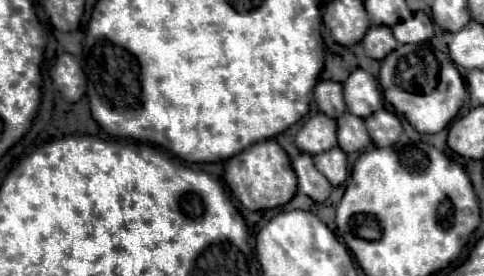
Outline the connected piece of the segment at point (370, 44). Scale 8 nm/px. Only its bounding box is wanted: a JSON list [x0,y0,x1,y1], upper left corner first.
[362,26,398,60]

